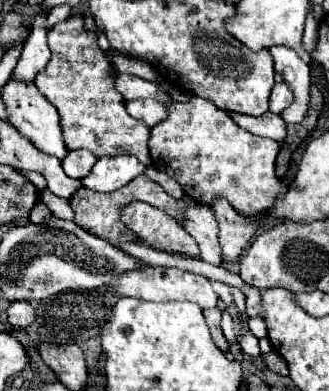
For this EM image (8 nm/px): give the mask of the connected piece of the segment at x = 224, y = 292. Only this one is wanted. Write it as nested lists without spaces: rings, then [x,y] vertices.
[[[213,281],[212,286],[214,291],[217,293],[219,298],[226,304],[230,305],[233,302],[233,296],[231,293],[231,288],[227,284],[220,281]]]

